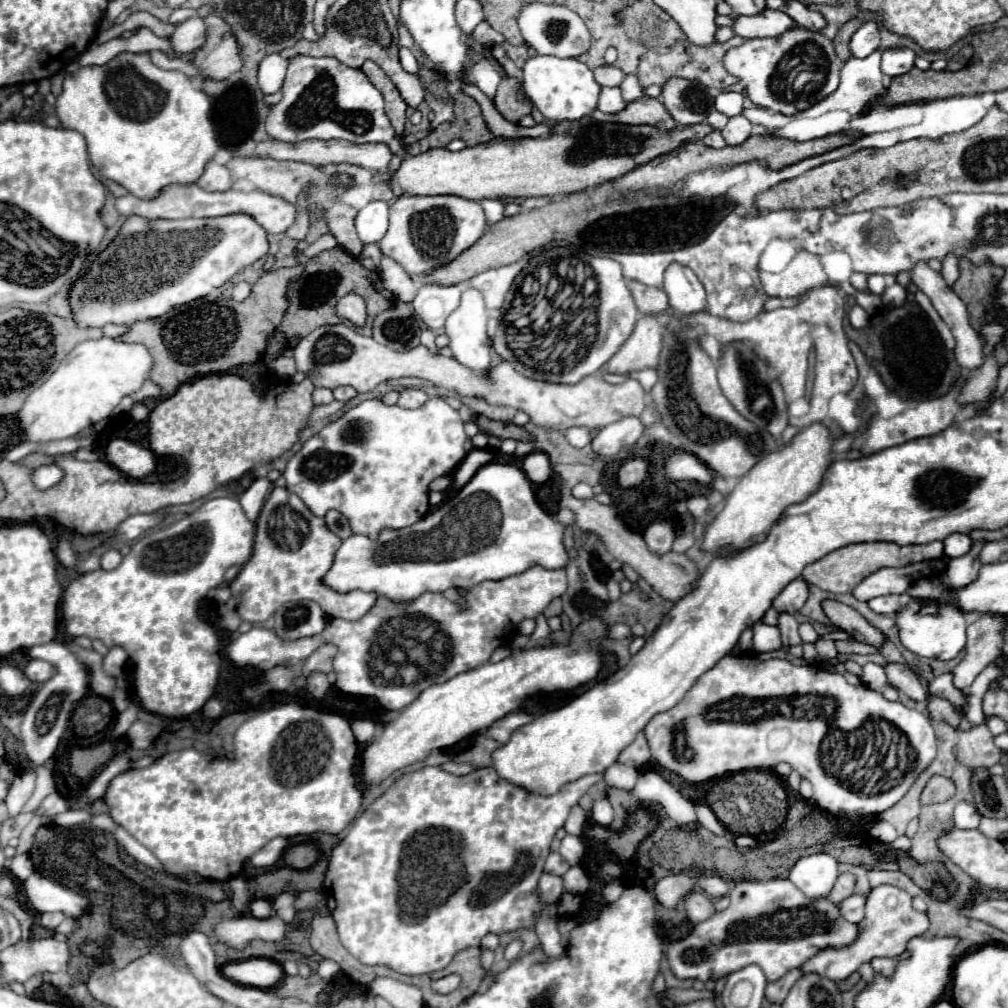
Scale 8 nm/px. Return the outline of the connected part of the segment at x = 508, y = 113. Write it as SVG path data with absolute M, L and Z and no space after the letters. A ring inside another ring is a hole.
M510 78L502 80L502 86L496 90L494 100L496 100L498 112L502 112L504 118L510 118L510 122L518 122L524 114L530 114L532 110L530 104L518 104L514 84L510 84Z

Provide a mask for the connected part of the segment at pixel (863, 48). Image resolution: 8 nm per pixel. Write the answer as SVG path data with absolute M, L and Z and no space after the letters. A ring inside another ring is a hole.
M874 22L862 24L850 38L850 56L866 58L880 46L880 30Z

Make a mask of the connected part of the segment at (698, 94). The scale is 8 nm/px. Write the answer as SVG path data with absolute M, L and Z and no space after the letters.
M672 78L664 84L662 102L680 126L704 122L712 108L712 98L704 86L680 78Z

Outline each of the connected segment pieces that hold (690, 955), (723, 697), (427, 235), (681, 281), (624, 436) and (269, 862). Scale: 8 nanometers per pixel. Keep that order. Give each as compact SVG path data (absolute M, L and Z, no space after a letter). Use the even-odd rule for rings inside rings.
M776 878L776 880L764 880L764 882L740 882L730 892L730 906L724 912L716 912L714 918L708 918L706 922L700 922L690 936L668 944L666 946L666 958L670 964L670 970L678 978L720 978L724 974L730 974L742 966L756 964L764 970L768 982L774 982L782 978L788 970L804 964L808 958L812 958L818 950L826 946L846 946L854 942L858 936L858 926L846 922L838 914L838 906L830 902L828 898L810 900L806 898L790 880Z
M740 654L740 656L724 656L714 668L710 668L708 672L704 672L696 684L686 692L686 696L668 712L662 712L662 714L656 714L650 724L644 728L644 734L646 734L646 740L648 740L648 746L650 746L650 752L652 752L652 758L666 770L678 774L682 780L686 780L688 784L699 784L708 782L712 778L723 777L727 774L734 774L738 770L772 770L776 764L780 762L786 762L792 766L792 770L796 770L800 774L800 778L808 780L812 786L814 786L814 802L816 806L820 806L822 810L830 812L832 816L842 816L842 818L848 818L848 820L856 820L856 818L864 818L864 816L872 816L872 814L880 814L884 810L888 810L890 806L894 806L906 792L908 788L912 786L912 782L916 780L916 776L934 760L936 756L936 738L934 738L934 728L928 720L926 714L914 710L914 708L908 708L904 706L902 702L890 702L886 700L882 694L870 690L870 688L864 688L864 686L852 686L842 674L838 672L830 672L826 670L822 664L806 664L806 666L796 666L788 660L782 660L782 658L770 658L770 660L760 660L758 656L754 654ZM822 700L832 700L834 702L834 712L828 714L822 706ZM752 702L758 702L758 710L752 708ZM682 732L684 740L680 742L680 746L676 744L676 734ZM890 746L896 746L898 752L904 752L904 758L898 756L898 762L892 770L888 770L884 766L886 762L886 756L890 752Z
M400 196L390 202L390 228L380 240L380 248L386 256L396 260L406 274L426 276L474 246L484 236L484 230L486 218L476 200L460 196Z
M670 264L666 268L664 292L668 294L672 310L680 316L692 316L706 310L706 290L702 282L682 264Z
M624 416L618 422L612 422L600 430L600 434L592 440L592 450L600 458L612 458L624 446L636 444L642 436L642 420L638 416Z
M274 838L264 848L260 848L256 854L252 854L246 860L246 864L256 866L256 868L270 868L270 866L274 866L278 862L284 848L286 848L286 840L284 838Z

